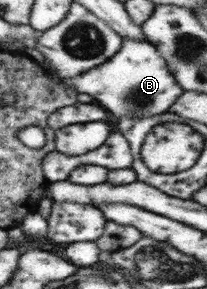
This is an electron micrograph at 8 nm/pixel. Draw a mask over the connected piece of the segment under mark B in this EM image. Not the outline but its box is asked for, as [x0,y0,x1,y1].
[22,38,183,117]

